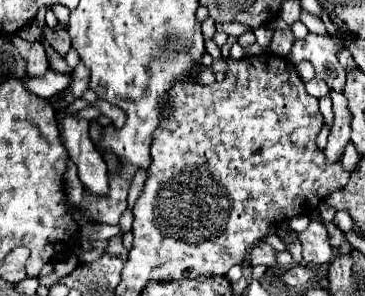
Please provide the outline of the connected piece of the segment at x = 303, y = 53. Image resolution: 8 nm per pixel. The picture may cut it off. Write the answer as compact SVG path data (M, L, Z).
M309 33L305 39L295 41L289 59L293 63L309 61L315 67L319 79L326 81L332 90L342 92L346 82L346 71L335 57L335 49L339 49L339 45L343 45L341 37Z

